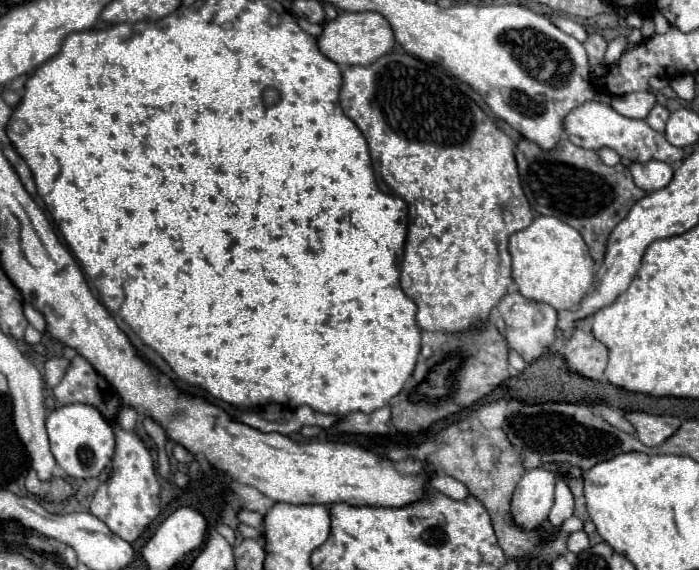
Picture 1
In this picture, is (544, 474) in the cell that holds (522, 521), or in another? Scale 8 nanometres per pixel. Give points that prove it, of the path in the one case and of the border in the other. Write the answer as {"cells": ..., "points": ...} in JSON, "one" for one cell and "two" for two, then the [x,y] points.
{"cells":"one","points":[[530,487]]}

